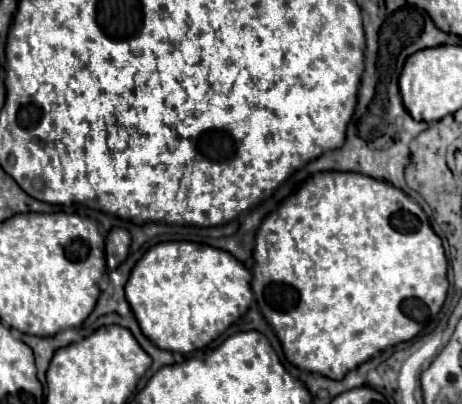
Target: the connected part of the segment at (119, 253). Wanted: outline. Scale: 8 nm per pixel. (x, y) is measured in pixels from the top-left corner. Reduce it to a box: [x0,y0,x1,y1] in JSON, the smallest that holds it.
[107,227,131,269]

